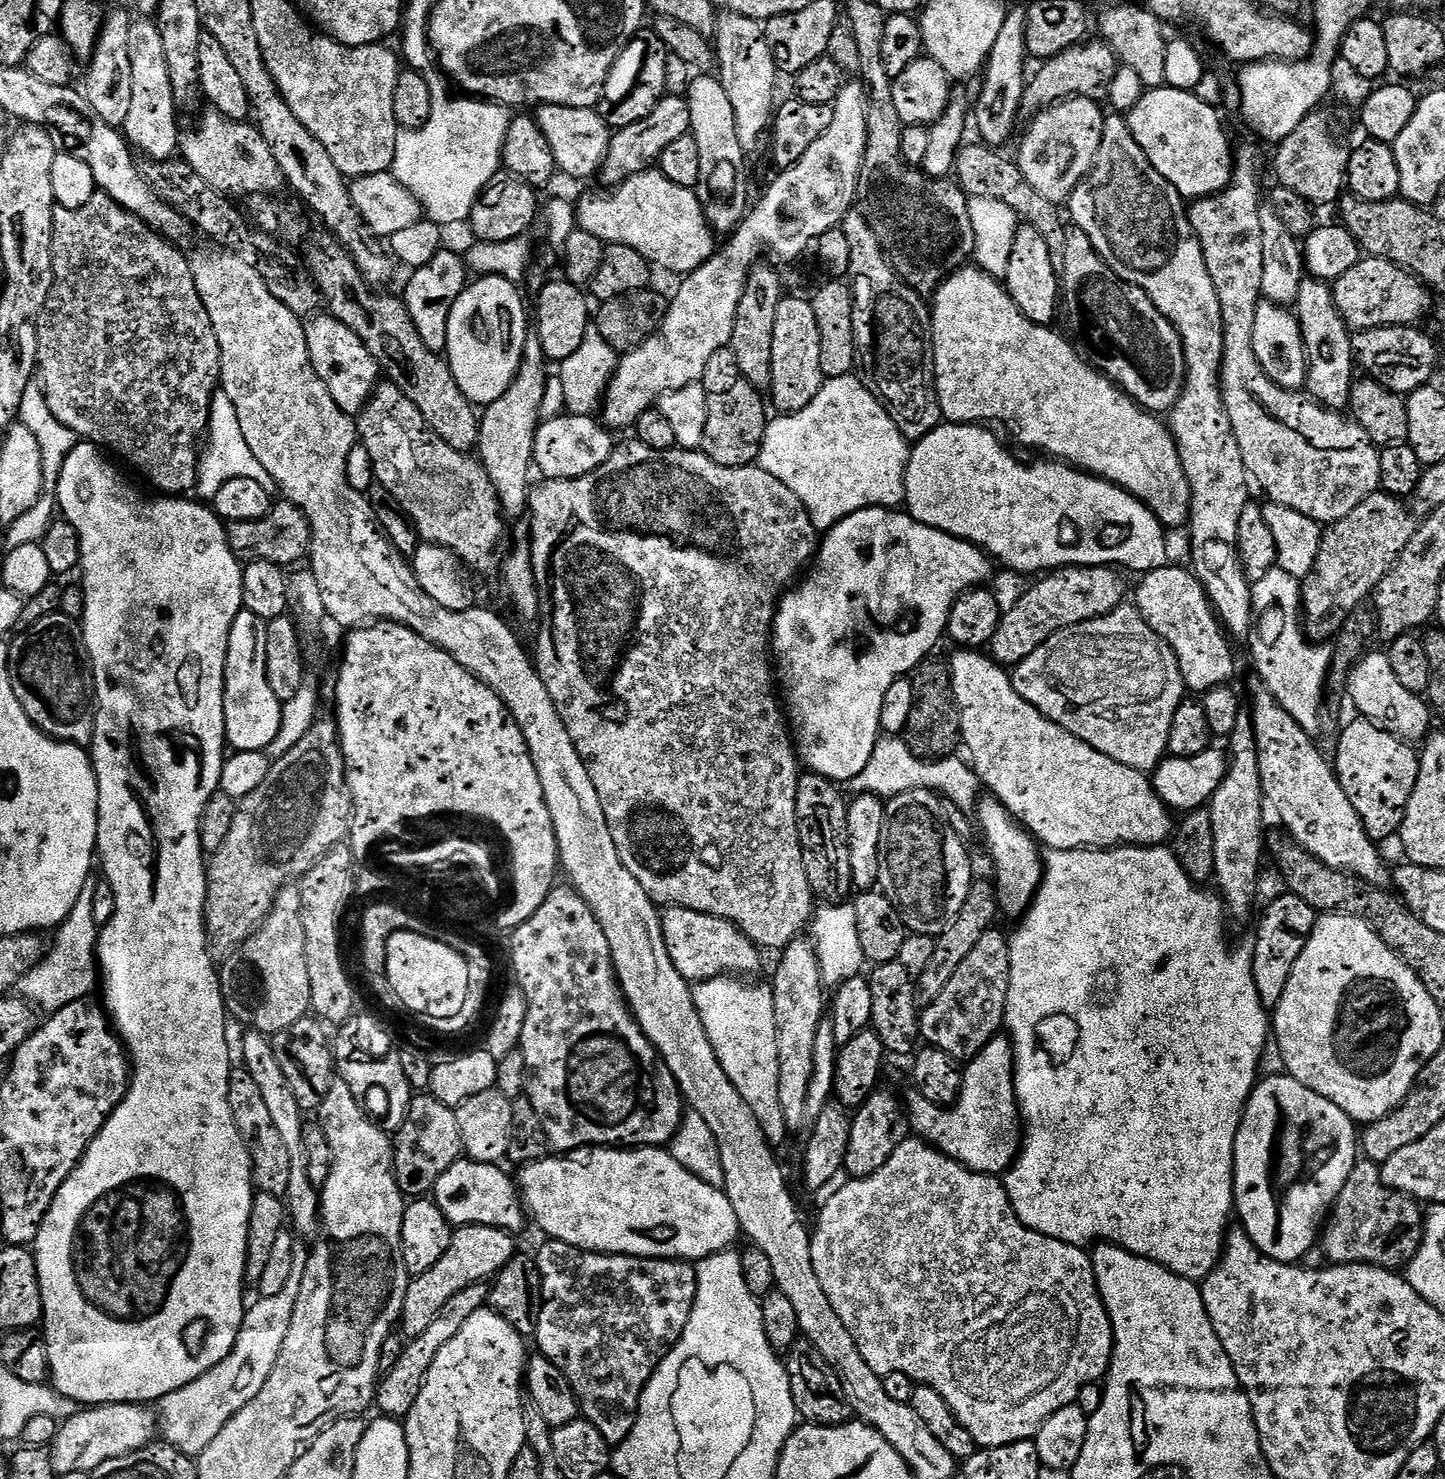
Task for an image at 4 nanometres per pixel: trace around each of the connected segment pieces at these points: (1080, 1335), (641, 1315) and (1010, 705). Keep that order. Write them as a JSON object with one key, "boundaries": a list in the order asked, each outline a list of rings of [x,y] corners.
{"boundaries":[[[[909,1138],[900,1143],[894,1154],[890,1154],[890,1162],[886,1162],[882,1170],[865,1180],[849,1179],[847,1183],[825,1202],[816,1228],[814,1224],[811,1233],[814,1274],[818,1274],[818,1282],[826,1298],[830,1298],[830,1306],[834,1306],[846,1330],[850,1330],[850,1338],[854,1338],[870,1370],[882,1378],[895,1372],[910,1374],[917,1384],[929,1384],[938,1390],[938,1394],[946,1398],[946,1406],[954,1410],[954,1418],[970,1430],[977,1449],[997,1448],[1033,1439],[1050,1414],[1058,1414],[1058,1410],[1076,1403],[1082,1386],[1107,1377],[1116,1343],[1108,1311],[1096,1285],[1091,1255],[1083,1247],[1067,1244],[1058,1238],[1046,1238],[1046,1234],[1027,1228],[1012,1208],[1008,1192],[997,1177],[971,1172],[958,1161],[950,1159],[945,1152],[919,1138]]],[[[551,1238],[543,1241],[540,1253],[535,1253],[534,1259],[540,1277],[542,1278],[542,1306],[540,1307],[540,1317],[538,1318],[538,1330],[534,1337],[539,1355],[545,1356],[562,1374],[566,1374],[566,1379],[570,1381],[570,1386],[574,1386],[574,1394],[580,1403],[580,1410],[583,1419],[588,1420],[606,1438],[610,1446],[621,1444],[634,1430],[634,1422],[638,1418],[638,1406],[650,1378],[656,1372],[656,1367],[668,1357],[674,1345],[677,1344],[686,1330],[686,1322],[690,1322],[692,1307],[698,1294],[698,1282],[696,1281],[696,1269],[691,1263],[682,1260],[660,1260],[657,1256],[614,1256],[606,1252],[583,1252],[580,1248],[570,1246],[561,1240]]],[[[960,650],[955,654],[957,656],[953,660],[950,660],[952,689],[954,690],[956,705],[960,711],[962,744],[965,749],[968,747],[968,752],[972,755],[970,757],[972,769],[978,774],[981,785],[987,791],[989,788],[992,791],[989,793],[995,799],[1003,802],[1009,814],[1023,827],[1027,828],[1045,849],[1061,852],[1062,850],[1074,850],[1075,848],[1090,848],[1093,850],[1111,850],[1125,846],[1150,848],[1163,845],[1167,841],[1164,839],[1167,836],[1169,839],[1173,835],[1173,813],[1170,811],[1168,805],[1162,802],[1162,798],[1156,793],[1156,788],[1152,784],[1151,779],[1145,773],[1134,770],[1130,766],[1122,766],[1122,762],[1114,762],[1114,758],[1106,758],[1106,754],[1094,750],[1086,742],[1082,742],[1077,736],[1070,734],[1062,726],[1050,722],[1037,708],[1030,706],[1030,702],[1026,702],[1026,698],[1022,698],[1022,694],[1018,694],[1018,690],[1014,690],[1011,675],[1001,665],[997,664],[991,655],[985,654],[980,650]]]]}

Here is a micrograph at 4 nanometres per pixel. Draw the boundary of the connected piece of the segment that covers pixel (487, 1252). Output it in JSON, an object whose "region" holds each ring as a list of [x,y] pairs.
{"region":[[[466,1224],[457,1227],[452,1233],[450,1250],[446,1250],[446,1254],[442,1254],[442,1258],[430,1266],[430,1270],[426,1270],[426,1274],[409,1279],[399,1323],[399,1327],[404,1328],[403,1335],[408,1338],[421,1336],[430,1322],[438,1318],[442,1306],[446,1306],[446,1302],[458,1294],[458,1290],[491,1281],[517,1255],[516,1239],[513,1233],[494,1226]]]}

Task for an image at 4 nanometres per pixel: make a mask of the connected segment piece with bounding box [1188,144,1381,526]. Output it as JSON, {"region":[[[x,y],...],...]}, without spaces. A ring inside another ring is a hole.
{"region":[[[1244,144],[1237,147],[1234,152],[1232,165],[1232,177],[1228,187],[1222,189],[1213,196],[1203,196],[1201,200],[1191,201],[1188,208],[1188,220],[1192,223],[1194,234],[1202,246],[1202,254],[1206,258],[1206,270],[1210,270],[1210,278],[1214,282],[1214,290],[1218,290],[1218,302],[1222,306],[1222,322],[1224,323],[1224,353],[1222,354],[1222,366],[1220,367],[1220,393],[1226,406],[1226,414],[1230,418],[1230,426],[1234,430],[1234,438],[1238,442],[1238,450],[1242,454],[1244,469],[1249,477],[1268,495],[1267,499],[1274,504],[1281,504],[1290,510],[1298,510],[1298,514],[1306,514],[1306,518],[1313,520],[1315,524],[1327,526],[1346,518],[1354,506],[1358,506],[1370,494],[1374,494],[1380,488],[1380,454],[1381,449],[1372,443],[1371,438],[1362,430],[1362,426],[1347,415],[1339,411],[1325,408],[1323,404],[1317,404],[1311,396],[1300,390],[1279,388],[1275,382],[1262,370],[1258,362],[1258,354],[1254,354],[1254,314],[1258,314],[1258,306],[1262,302],[1260,291],[1262,290],[1262,222],[1260,221],[1260,152],[1252,144]]]}

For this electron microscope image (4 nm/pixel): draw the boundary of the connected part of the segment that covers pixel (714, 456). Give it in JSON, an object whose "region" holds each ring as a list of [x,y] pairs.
{"region":[[[736,378],[729,388],[724,388],[721,392],[713,391],[709,395],[706,406],[706,434],[700,448],[711,460],[718,462],[718,466],[747,468],[759,461],[760,447],[770,419],[765,397],[763,400],[760,396],[763,395],[758,389],[743,378]]]}

